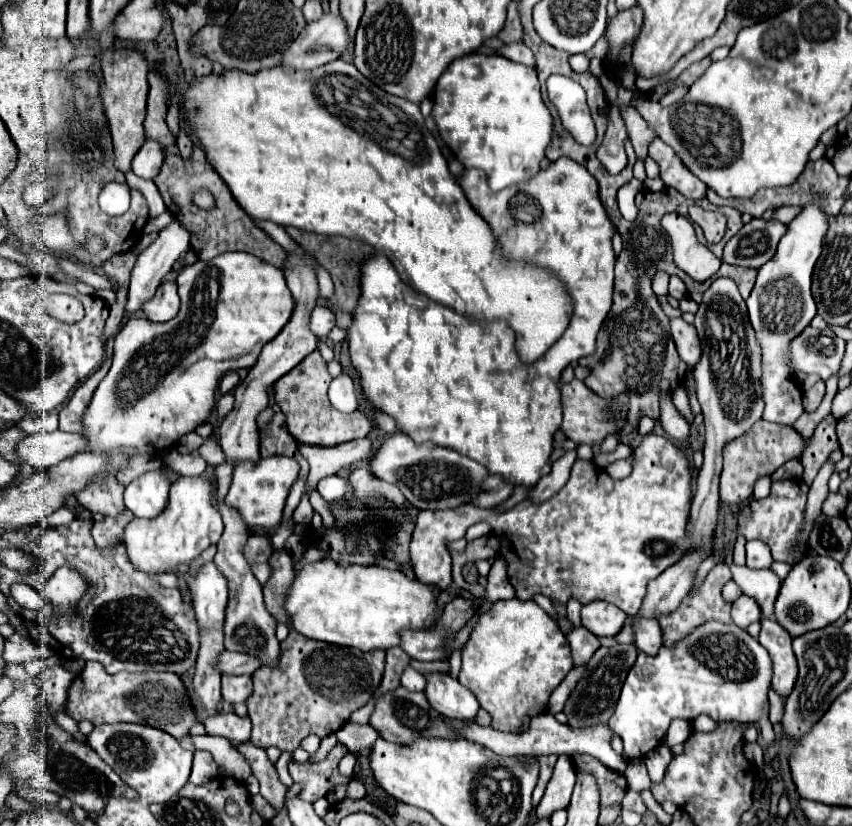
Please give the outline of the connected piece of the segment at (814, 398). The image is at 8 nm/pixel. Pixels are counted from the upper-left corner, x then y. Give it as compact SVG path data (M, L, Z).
M819 380L809 392L803 394L803 408L805 408L805 412L807 412L807 414L815 412L815 410L819 408L823 396L825 396L825 382Z

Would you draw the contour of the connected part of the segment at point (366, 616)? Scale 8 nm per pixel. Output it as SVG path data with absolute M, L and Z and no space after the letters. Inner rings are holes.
M331 558L317 560L311 564L301 566L295 572L295 578L285 594L285 612L289 616L291 626L313 640L337 644L337 646L349 646L359 648L363 652L375 650L375 648L393 648L399 646L399 632L405 628L421 630L425 626L435 624L435 596L431 590L431 584L423 584L419 580L409 580L399 570L387 570L383 566L339 566L337 562L331 562Z

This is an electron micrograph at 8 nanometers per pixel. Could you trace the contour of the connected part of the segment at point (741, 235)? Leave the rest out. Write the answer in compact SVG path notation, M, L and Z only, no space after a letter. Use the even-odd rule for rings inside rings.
M753 218L725 244L723 260L727 264L759 270L767 260L773 258L777 242L785 230L787 226L777 220Z

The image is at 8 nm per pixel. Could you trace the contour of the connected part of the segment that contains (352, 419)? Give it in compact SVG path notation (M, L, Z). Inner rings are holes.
M313 350L299 366L295 366L273 384L275 402L287 418L287 428L291 436L301 444L331 448L349 440L363 438L373 430L373 418L369 412L357 410L353 414L343 414L331 406L327 398L329 382L331 374L327 372L327 362L321 358L319 350Z

